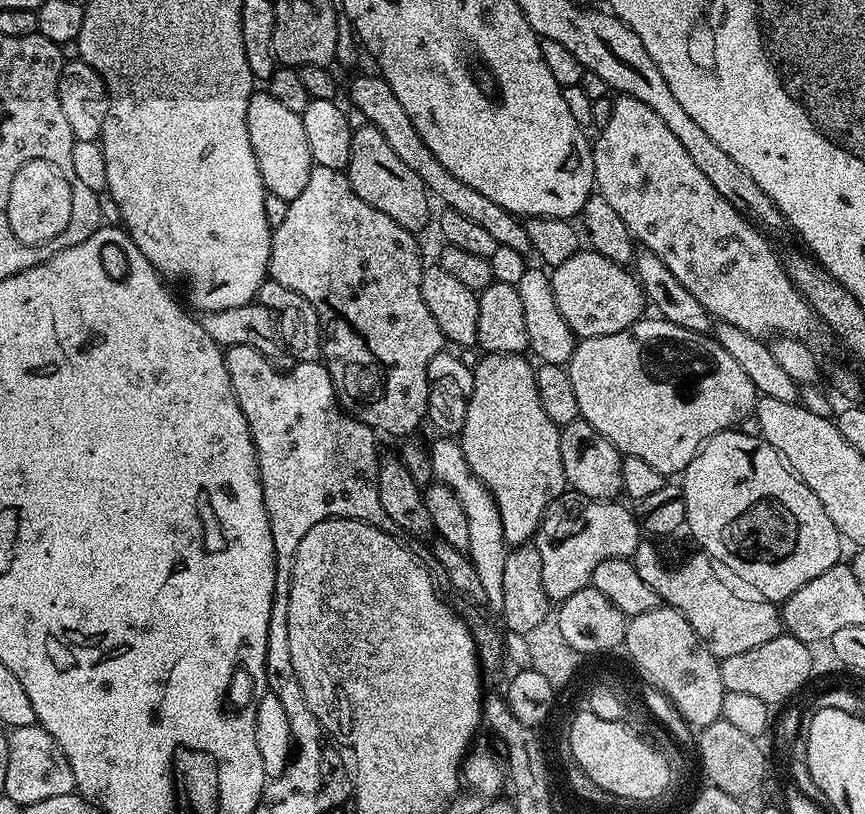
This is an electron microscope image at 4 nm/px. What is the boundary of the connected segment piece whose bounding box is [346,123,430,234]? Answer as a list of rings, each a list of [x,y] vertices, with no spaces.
[[[366,123],[352,133],[350,142],[350,162],[346,169],[346,175],[354,194],[362,198],[374,210],[382,210],[386,218],[394,218],[398,226],[402,226],[407,232],[420,234],[420,231],[428,224],[428,200],[430,193],[425,188],[422,178],[394,154],[390,142],[382,138],[382,134],[372,124]]]

